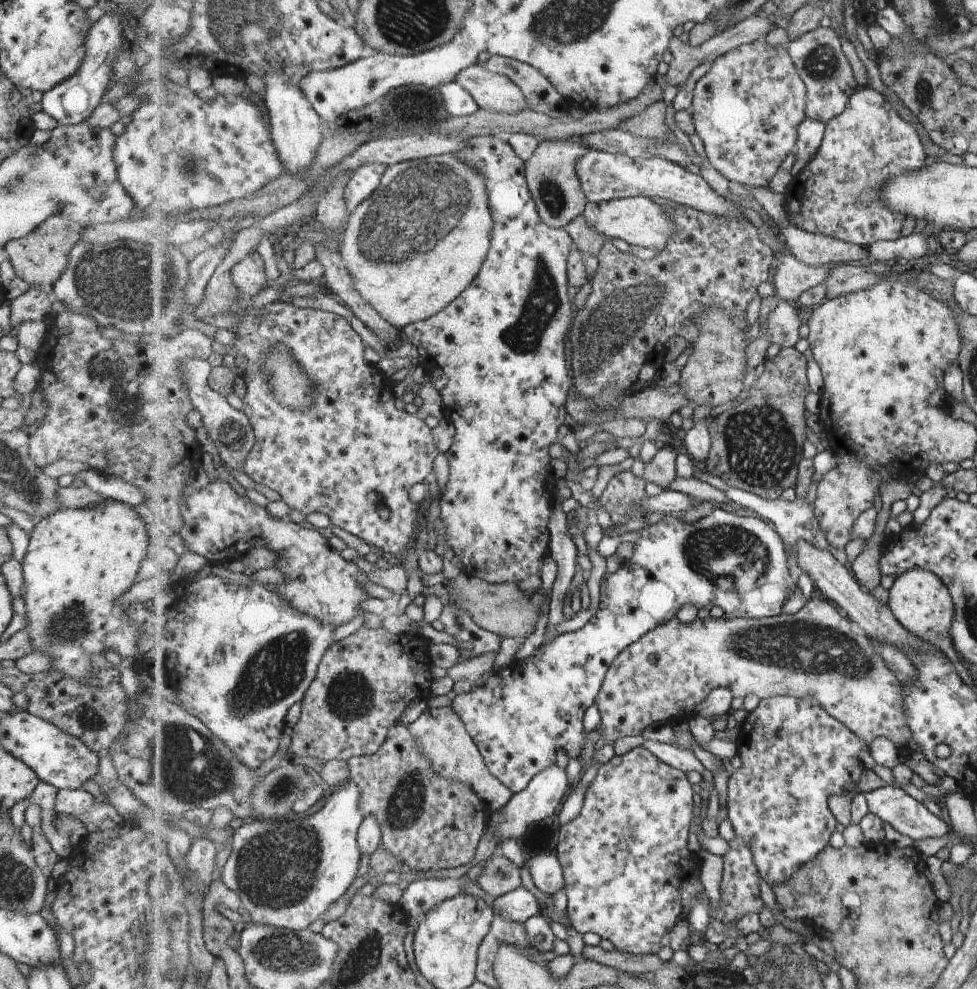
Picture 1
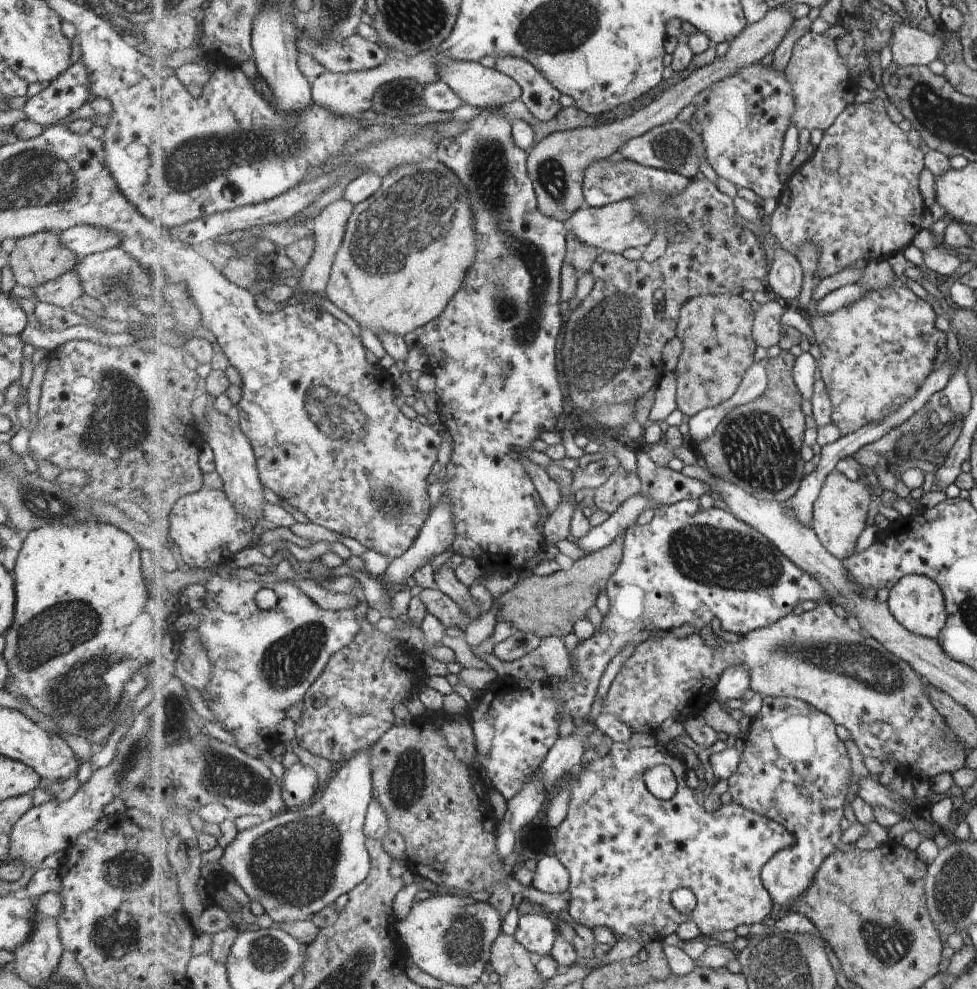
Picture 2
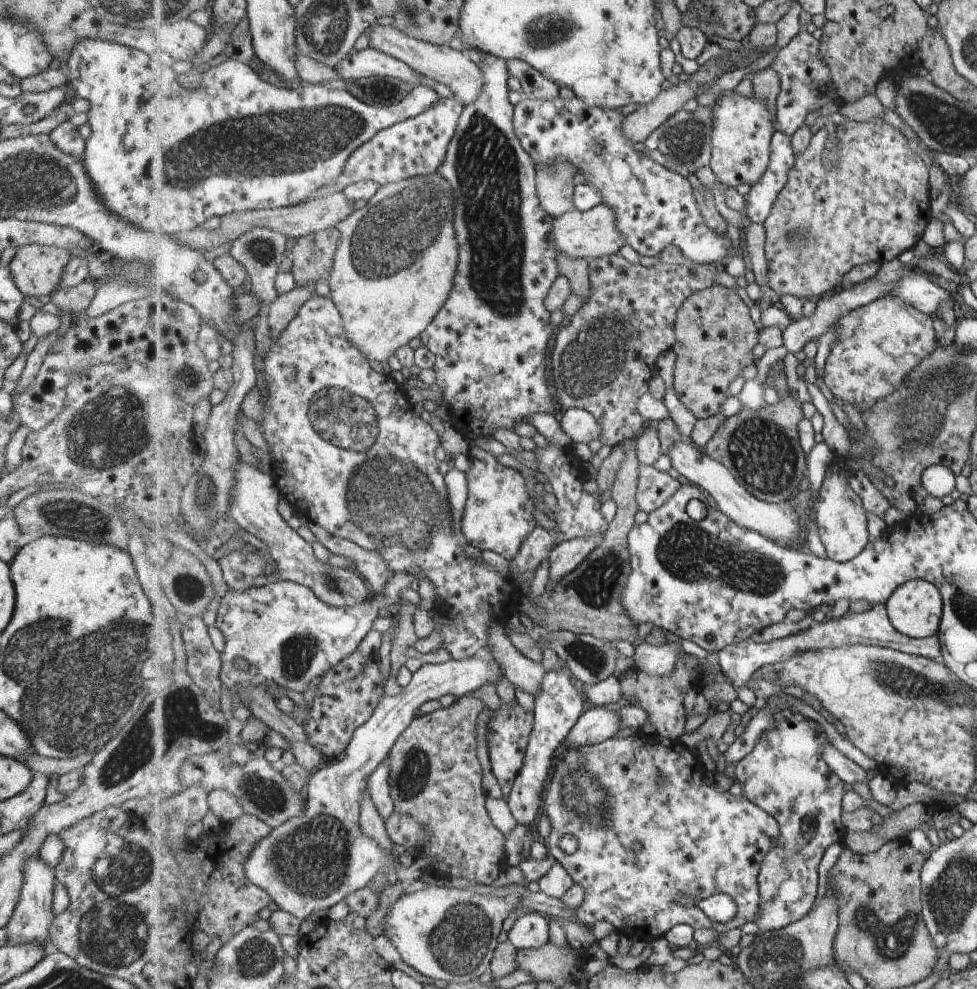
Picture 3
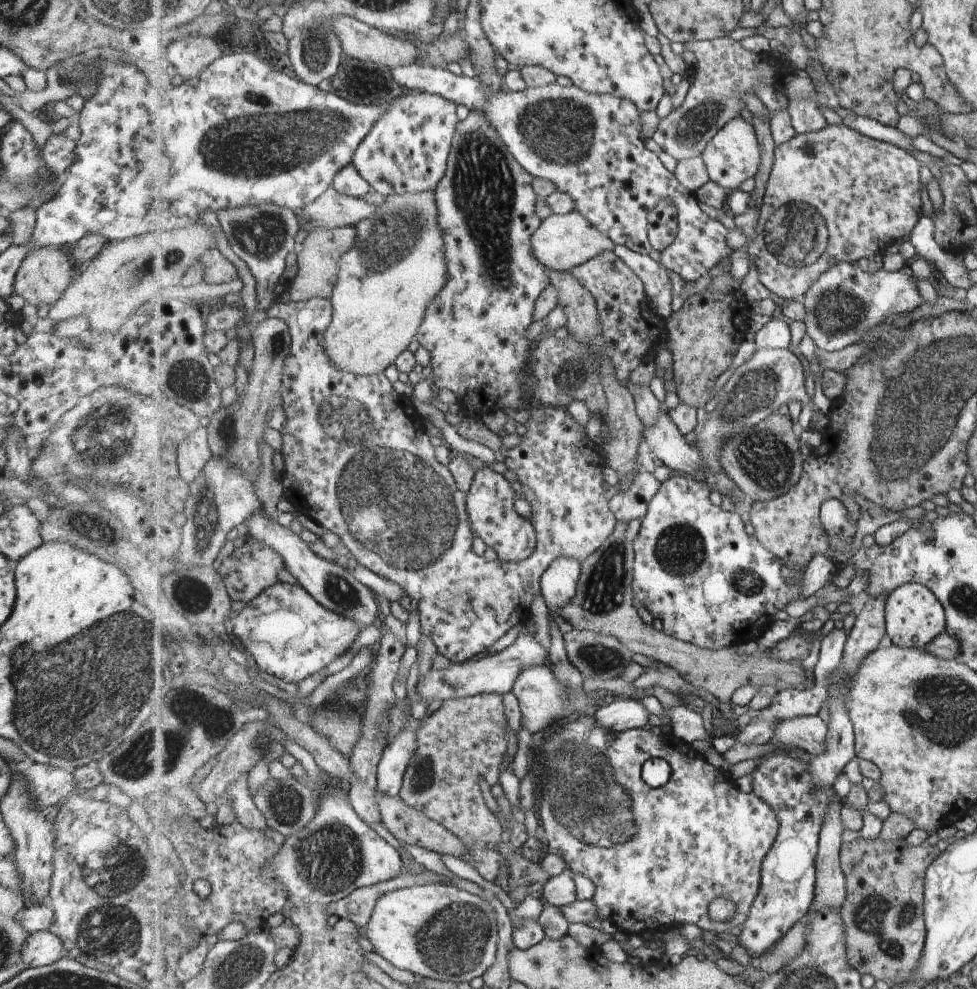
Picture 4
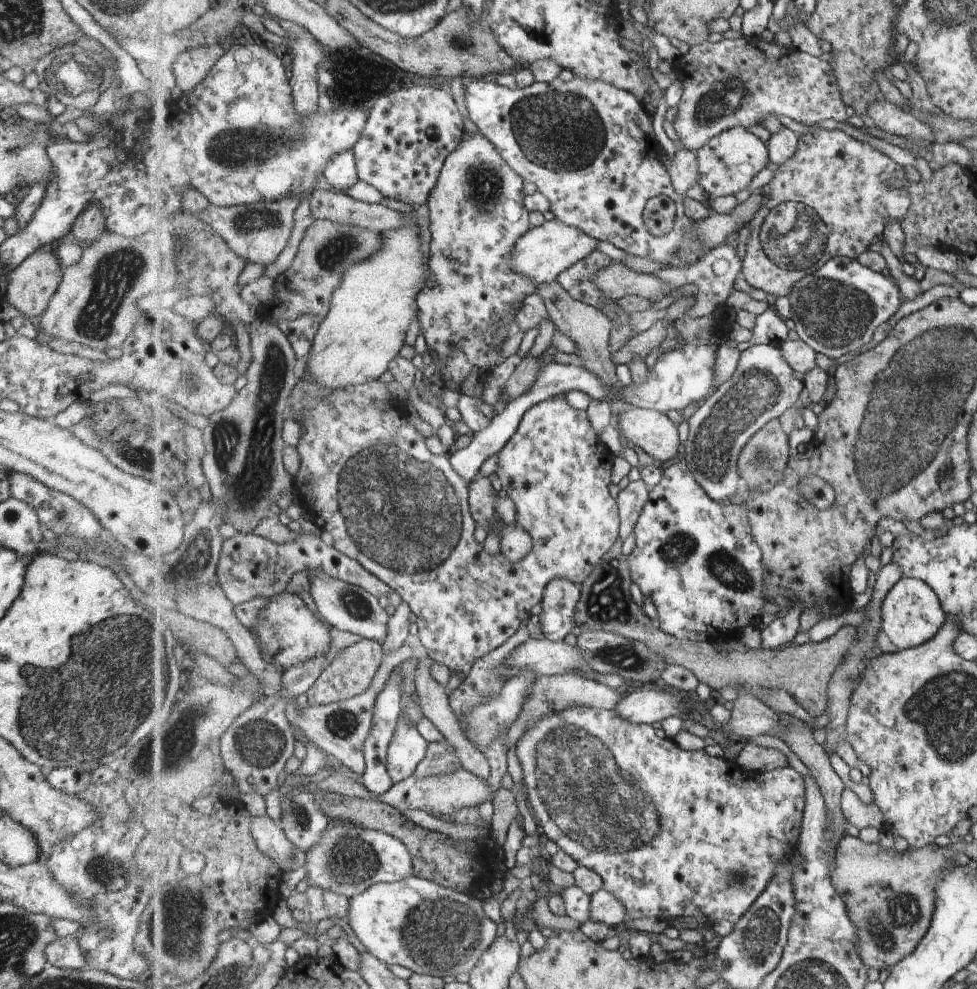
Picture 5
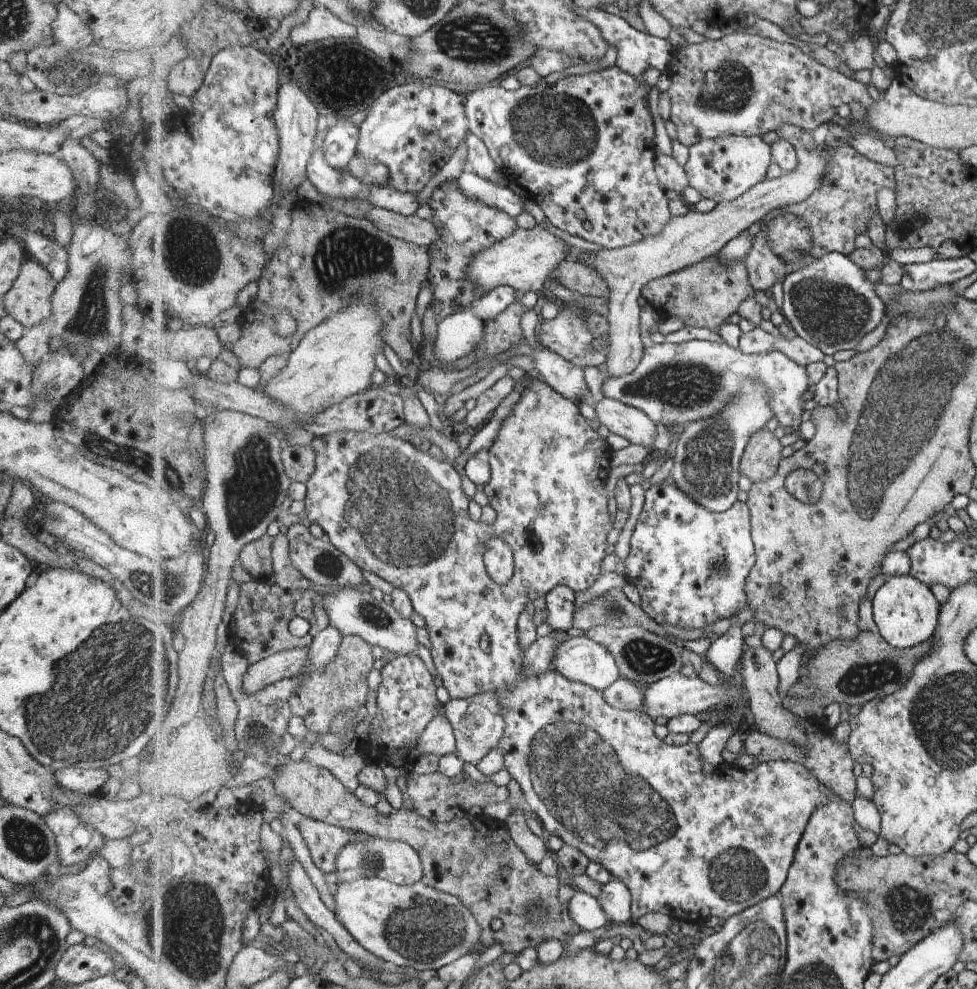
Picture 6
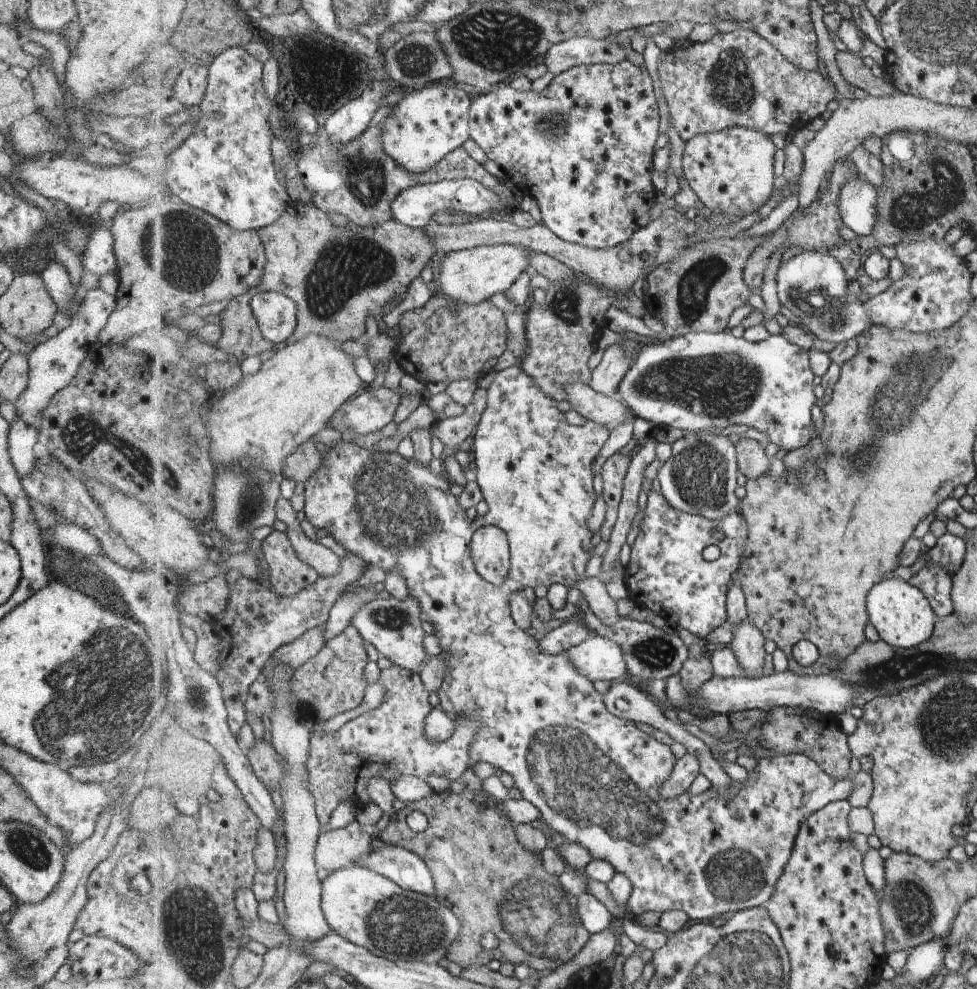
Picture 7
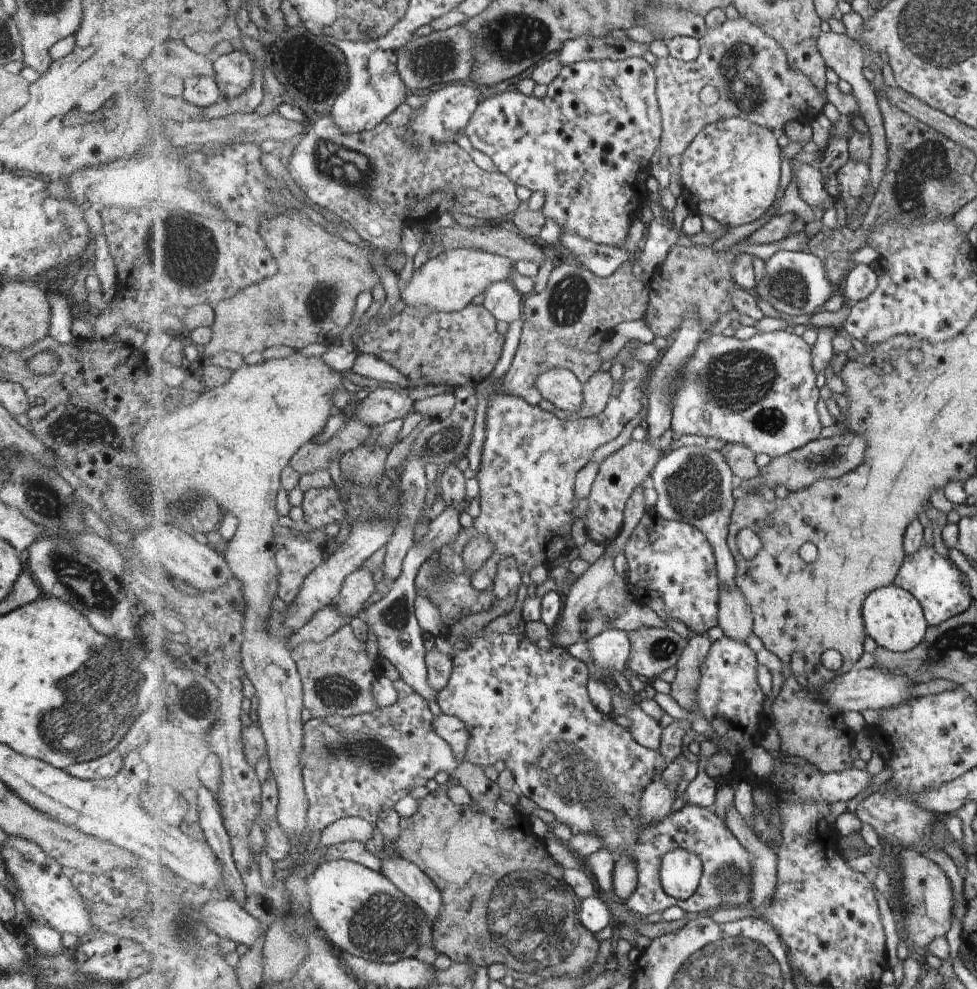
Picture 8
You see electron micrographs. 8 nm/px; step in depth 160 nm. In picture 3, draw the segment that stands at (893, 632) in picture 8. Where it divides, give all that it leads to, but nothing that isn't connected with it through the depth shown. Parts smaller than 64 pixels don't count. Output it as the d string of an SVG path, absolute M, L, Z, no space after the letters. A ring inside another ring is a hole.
M917 579L898 586L886 604L890 622L899 632L916 639L926 639L940 632L944 617L944 598L932 582Z

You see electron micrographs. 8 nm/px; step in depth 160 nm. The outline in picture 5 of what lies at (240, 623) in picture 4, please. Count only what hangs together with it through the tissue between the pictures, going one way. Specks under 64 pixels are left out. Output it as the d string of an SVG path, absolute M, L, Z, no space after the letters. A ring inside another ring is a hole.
M283 592L270 597L268 605L258 614L256 627L250 631L259 642L259 648L266 648L266 652L272 655L274 664L283 670L304 665L315 657L323 657L333 644L329 626L321 622L317 614L309 610L305 600L295 593Z

